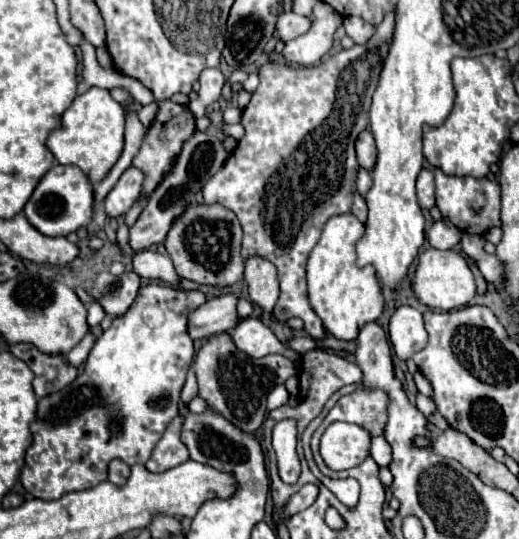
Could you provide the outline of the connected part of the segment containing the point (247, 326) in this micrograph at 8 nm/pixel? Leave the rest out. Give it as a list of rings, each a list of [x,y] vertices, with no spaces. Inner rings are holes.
[[[244,318],[230,332],[238,350],[252,358],[262,358],[268,354],[282,354],[292,361],[300,360],[301,354],[287,348],[272,334],[268,326],[264,326],[258,318]]]

